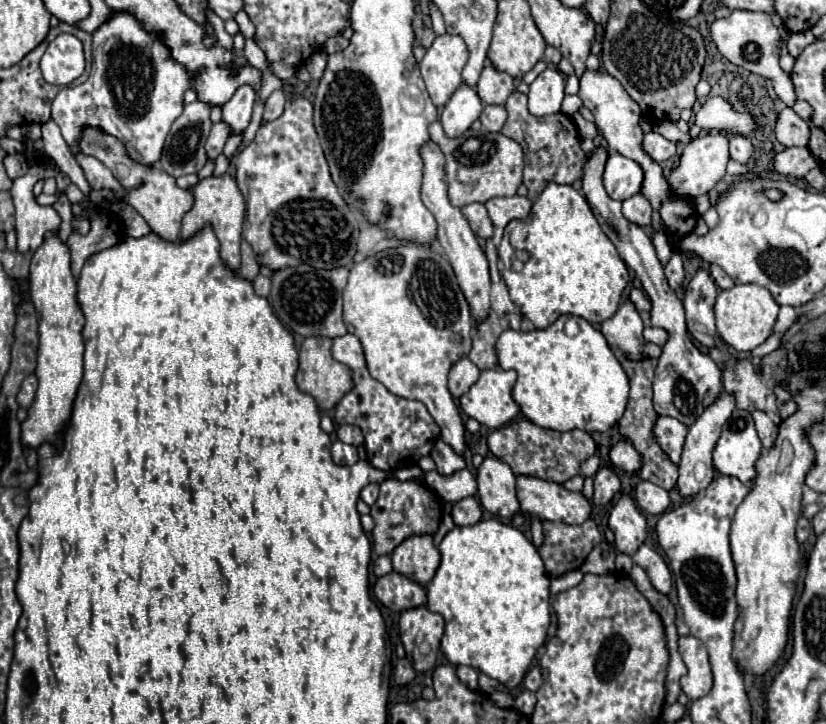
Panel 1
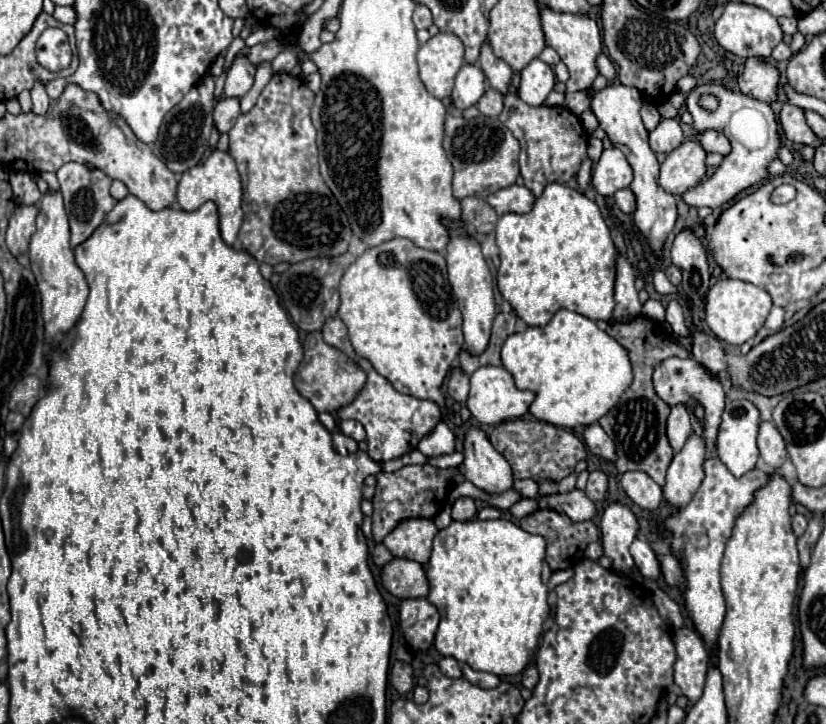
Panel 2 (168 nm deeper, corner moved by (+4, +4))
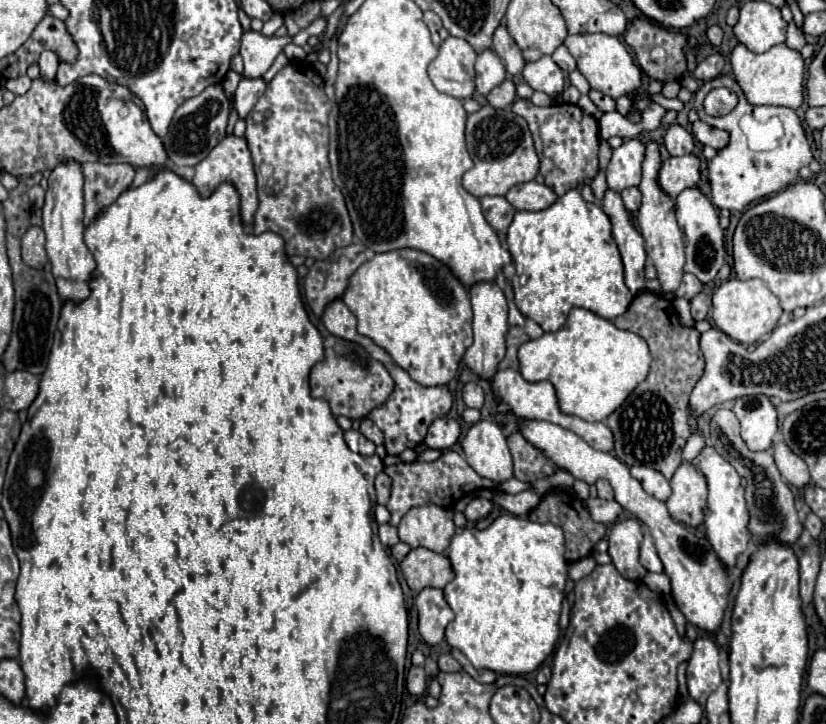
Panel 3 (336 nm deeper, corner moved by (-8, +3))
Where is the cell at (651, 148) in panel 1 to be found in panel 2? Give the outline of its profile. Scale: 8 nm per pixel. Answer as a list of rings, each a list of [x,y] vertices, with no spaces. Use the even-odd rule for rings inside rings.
[[[662,119],[660,125],[650,131],[650,147],[654,153],[670,153],[682,143],[682,129],[678,119]]]

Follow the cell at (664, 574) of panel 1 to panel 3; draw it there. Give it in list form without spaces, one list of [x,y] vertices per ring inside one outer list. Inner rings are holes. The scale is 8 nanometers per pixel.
[[[644,532],[644,540],[640,544],[640,564],[648,570],[648,572],[664,572],[662,568],[662,562],[656,554],[656,548],[654,548],[654,540],[650,536],[650,532]]]

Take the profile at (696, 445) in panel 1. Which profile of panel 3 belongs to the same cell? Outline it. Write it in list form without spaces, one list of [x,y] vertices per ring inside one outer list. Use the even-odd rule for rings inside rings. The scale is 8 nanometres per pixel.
[[[680,464],[670,484],[672,494],[666,500],[670,516],[686,526],[704,524],[704,508],[708,496],[704,476],[692,464]]]

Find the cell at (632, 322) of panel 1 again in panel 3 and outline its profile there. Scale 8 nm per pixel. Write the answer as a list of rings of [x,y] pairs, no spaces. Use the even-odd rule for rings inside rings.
[[[606,190],[602,210],[608,214],[608,218],[612,222],[612,236],[618,244],[618,250],[620,250],[622,262],[624,262],[626,286],[636,296],[638,292],[644,290],[644,282],[646,282],[646,278],[644,278],[644,260],[646,260],[644,238],[632,226],[630,214],[624,208],[618,192]]]

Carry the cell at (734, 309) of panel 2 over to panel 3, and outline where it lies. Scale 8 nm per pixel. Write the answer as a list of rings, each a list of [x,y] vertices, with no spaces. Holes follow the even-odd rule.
[[[730,278],[722,282],[720,288],[716,288],[716,292],[712,294],[714,324],[732,340],[744,346],[754,344],[762,340],[762,336],[770,334],[776,328],[780,314],[782,314],[782,308],[780,308],[778,298],[768,290],[768,286],[762,280],[756,280],[756,278],[746,280],[746,282],[738,278]]]

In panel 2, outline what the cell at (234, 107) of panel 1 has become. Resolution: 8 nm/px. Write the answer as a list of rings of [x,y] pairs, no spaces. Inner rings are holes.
[[[236,57],[226,77],[224,97],[242,99],[254,83],[254,73],[256,73],[256,67],[246,57]]]

